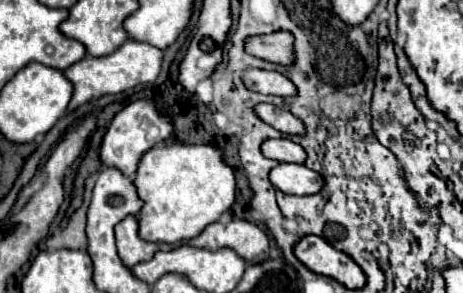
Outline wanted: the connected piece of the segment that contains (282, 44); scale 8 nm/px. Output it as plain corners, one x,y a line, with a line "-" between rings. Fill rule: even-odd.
276,31
270,35
256,35
244,41
244,51
270,61
270,63
290,63
292,61
292,35

